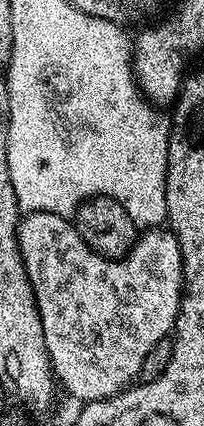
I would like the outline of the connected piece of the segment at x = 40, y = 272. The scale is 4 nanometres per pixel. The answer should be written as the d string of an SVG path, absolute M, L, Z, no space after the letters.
M27 213L19 222L19 254L27 272L31 289L35 293L35 306L41 315L41 327L45 337L47 358L51 360L51 372L57 382L58 388L63 389L71 397L76 397L79 403L88 401L101 401L113 397L126 389L139 377L139 368L149 355L149 350L159 341L168 340L169 334L174 330L175 320L179 314L179 299L183 292L183 260L179 254L179 244L170 231L163 227L151 227L147 233L136 240L135 246L124 257L112 259L94 253L75 229L74 224L61 213Z

